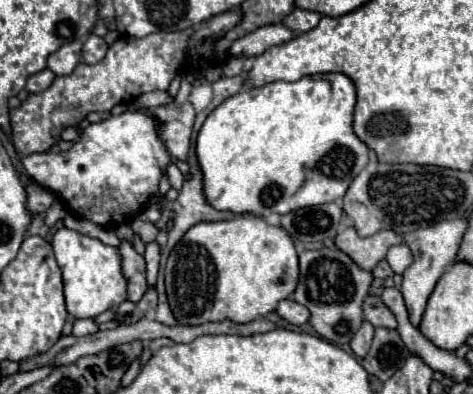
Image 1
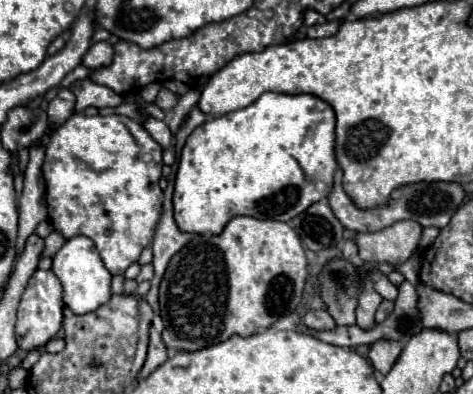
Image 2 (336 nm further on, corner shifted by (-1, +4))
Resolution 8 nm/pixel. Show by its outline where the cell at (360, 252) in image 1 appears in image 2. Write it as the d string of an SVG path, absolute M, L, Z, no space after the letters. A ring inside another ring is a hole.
M401 220L379 232L357 234L359 258L369 264L401 264L417 250L421 232L423 226L419 226L419 222Z

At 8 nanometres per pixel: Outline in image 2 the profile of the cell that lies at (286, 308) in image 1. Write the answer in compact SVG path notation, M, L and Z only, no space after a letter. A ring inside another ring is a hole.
M323 308L319 310L309 310L303 318L303 324L311 330L311 332L319 332L319 330L331 330L335 328L335 320L331 318L331 314Z

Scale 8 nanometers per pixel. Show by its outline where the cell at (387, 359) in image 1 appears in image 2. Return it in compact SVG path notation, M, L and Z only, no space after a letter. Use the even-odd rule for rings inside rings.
M377 340L375 344L371 344L371 350L369 350L369 360L373 364L375 370L379 370L381 374L387 374L395 360L399 358L403 346L401 342L395 342L395 340Z

